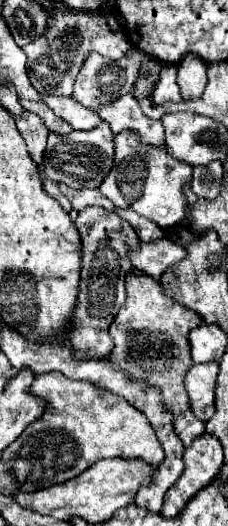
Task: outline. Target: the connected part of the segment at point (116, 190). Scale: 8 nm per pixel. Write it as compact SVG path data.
M121 131L113 137L115 146L114 163L111 175L101 183L99 191L121 209L133 209L139 215L155 221L161 229L179 225L185 219L187 197L183 195L183 187L191 183L193 167L187 163L179 163L167 149L159 151L141 143L139 136L133 131Z

